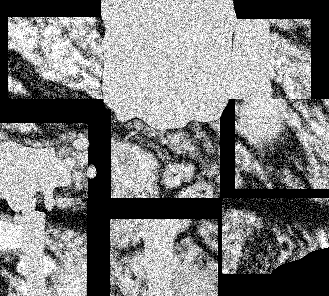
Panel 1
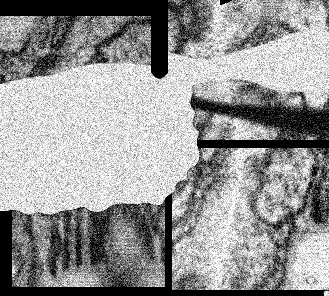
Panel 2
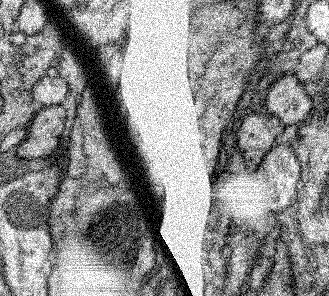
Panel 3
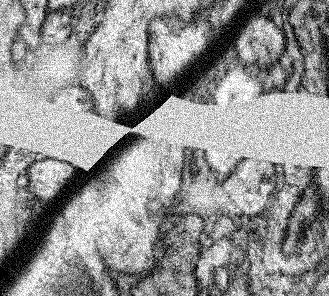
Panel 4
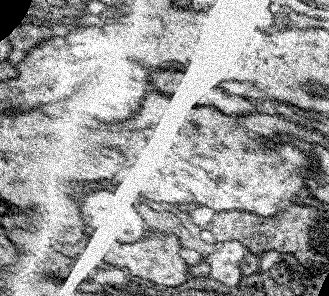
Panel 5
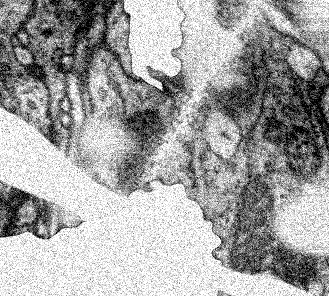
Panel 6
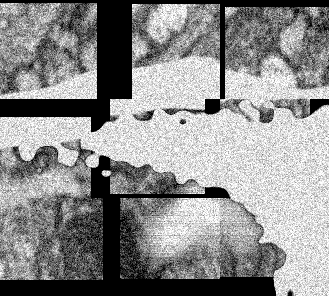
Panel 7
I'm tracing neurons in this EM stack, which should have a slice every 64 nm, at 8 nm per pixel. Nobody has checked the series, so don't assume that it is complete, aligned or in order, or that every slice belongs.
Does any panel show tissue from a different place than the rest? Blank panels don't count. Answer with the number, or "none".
6

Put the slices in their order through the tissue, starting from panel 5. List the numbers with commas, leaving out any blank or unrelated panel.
5, 1, 4, 3, 2, 7

